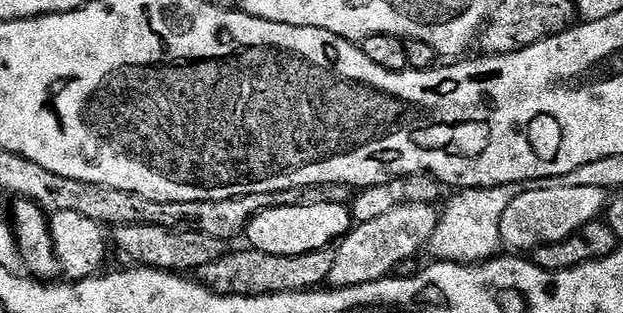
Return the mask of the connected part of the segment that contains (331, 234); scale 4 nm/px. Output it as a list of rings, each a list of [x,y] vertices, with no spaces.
[[[313,203],[313,207],[277,207],[273,211],[261,211],[261,215],[257,215],[248,223],[245,241],[250,248],[265,255],[305,255],[309,251],[334,246],[336,242],[346,237],[352,228],[352,210],[347,205]]]

